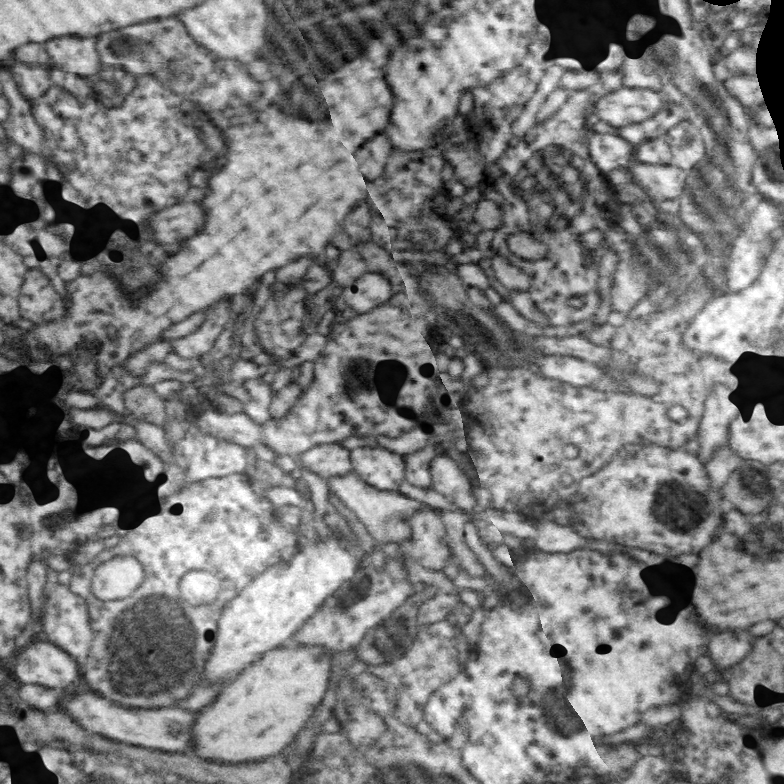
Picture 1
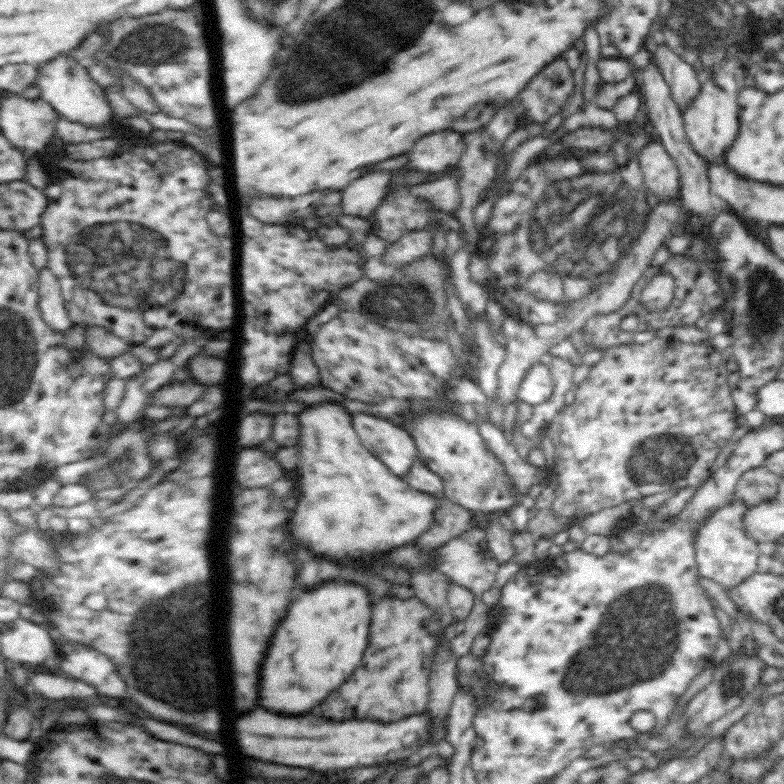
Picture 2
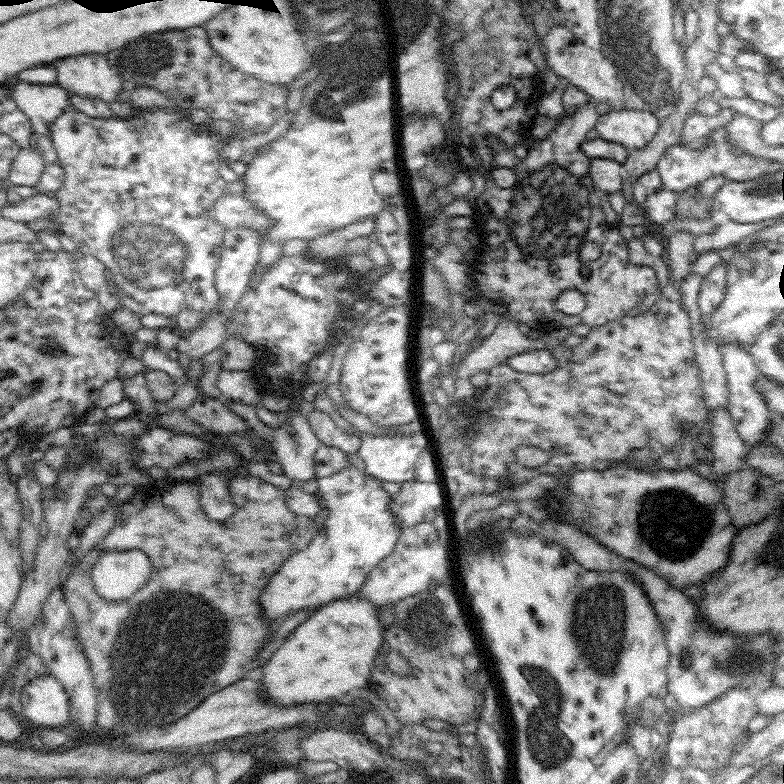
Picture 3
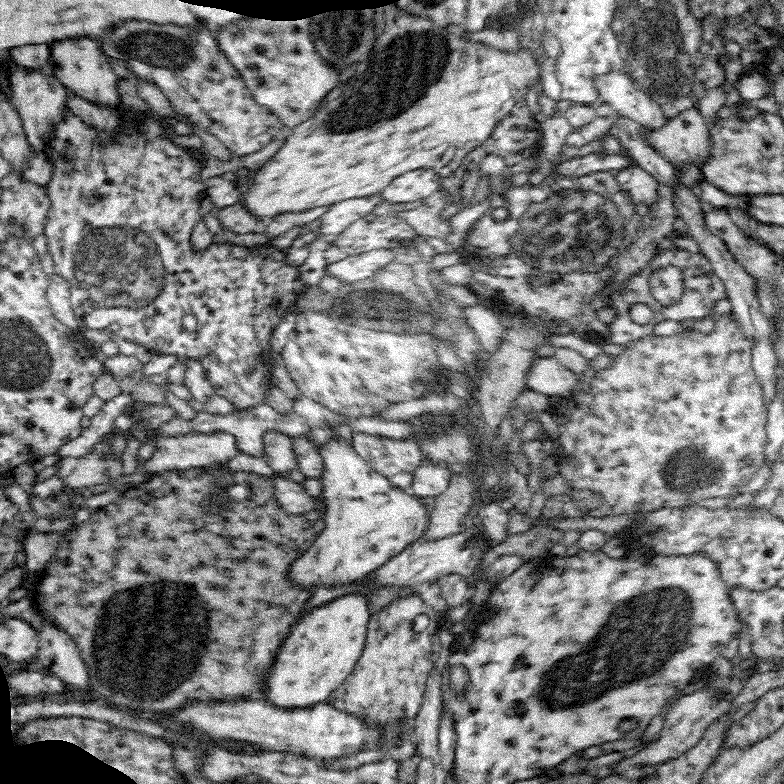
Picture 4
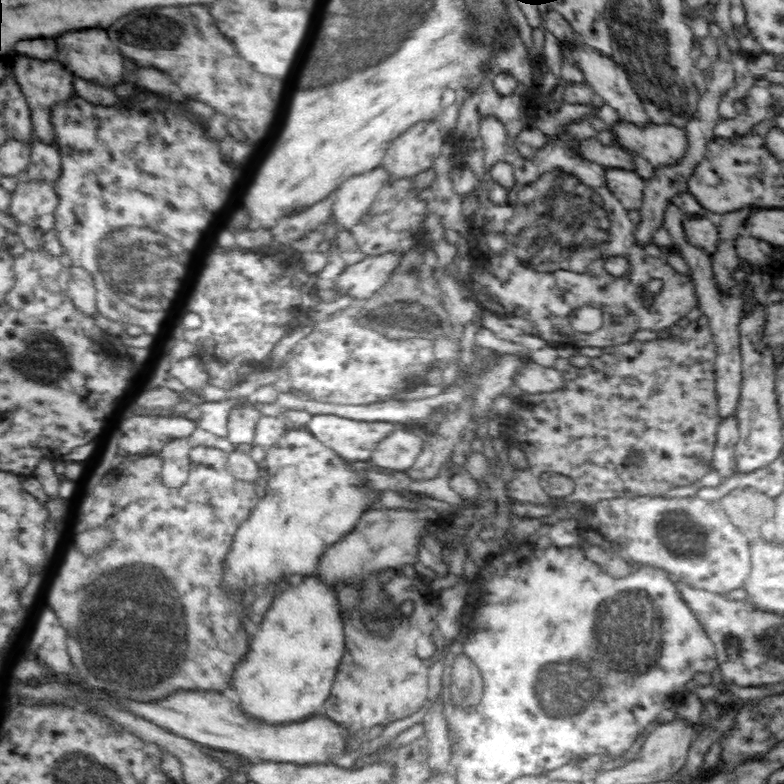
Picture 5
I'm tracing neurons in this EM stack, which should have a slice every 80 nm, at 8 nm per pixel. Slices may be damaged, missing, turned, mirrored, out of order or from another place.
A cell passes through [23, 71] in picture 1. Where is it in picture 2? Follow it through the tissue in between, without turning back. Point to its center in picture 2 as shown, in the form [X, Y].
[28, 123]

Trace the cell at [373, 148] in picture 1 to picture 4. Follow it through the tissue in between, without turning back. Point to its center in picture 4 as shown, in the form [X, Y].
[345, 212]

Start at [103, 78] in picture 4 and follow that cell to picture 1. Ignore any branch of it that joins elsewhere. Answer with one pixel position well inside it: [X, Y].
[76, 54]

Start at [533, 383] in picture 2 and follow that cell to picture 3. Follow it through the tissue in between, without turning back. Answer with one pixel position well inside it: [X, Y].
[539, 362]

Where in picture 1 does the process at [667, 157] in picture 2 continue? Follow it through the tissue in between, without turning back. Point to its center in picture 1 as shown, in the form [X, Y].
[610, 152]

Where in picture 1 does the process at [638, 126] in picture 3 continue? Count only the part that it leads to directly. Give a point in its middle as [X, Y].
[627, 106]

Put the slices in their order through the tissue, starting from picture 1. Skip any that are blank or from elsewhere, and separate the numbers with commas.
1, 3, 5, 4, 2

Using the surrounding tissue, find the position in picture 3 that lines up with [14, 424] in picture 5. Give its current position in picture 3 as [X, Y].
[6, 410]

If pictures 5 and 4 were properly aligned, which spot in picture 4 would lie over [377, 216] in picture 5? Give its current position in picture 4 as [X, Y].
[365, 224]

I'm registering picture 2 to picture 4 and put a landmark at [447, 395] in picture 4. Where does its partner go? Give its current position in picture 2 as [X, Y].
[456, 400]

